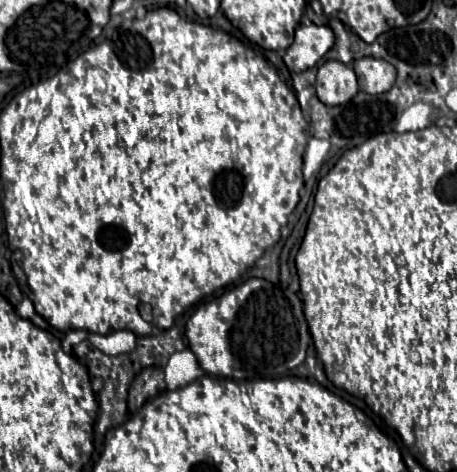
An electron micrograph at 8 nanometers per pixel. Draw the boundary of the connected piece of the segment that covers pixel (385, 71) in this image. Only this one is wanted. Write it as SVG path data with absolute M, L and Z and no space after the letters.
M359 58L353 62L353 70L359 80L359 88L367 94L381 94L387 92L397 78L395 68L377 58Z

